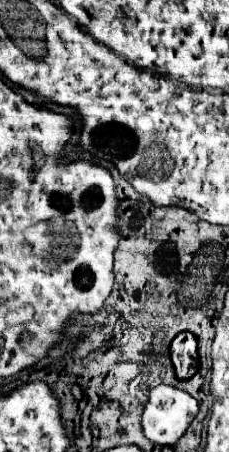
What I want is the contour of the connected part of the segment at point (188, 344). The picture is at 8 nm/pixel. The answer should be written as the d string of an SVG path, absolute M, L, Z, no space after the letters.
M188 331L176 335L170 345L170 357L172 357L172 365L176 369L178 379L194 377L200 369L198 339Z

